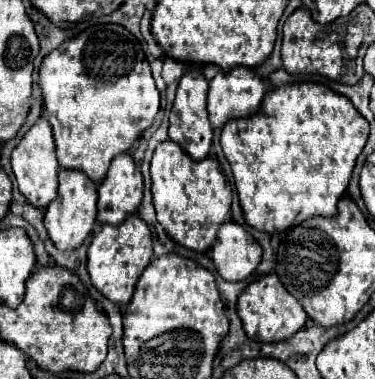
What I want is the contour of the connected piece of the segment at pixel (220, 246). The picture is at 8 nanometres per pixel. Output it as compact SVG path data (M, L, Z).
M227 222L219 228L211 258L223 280L239 282L257 270L261 262L261 246L243 226Z

